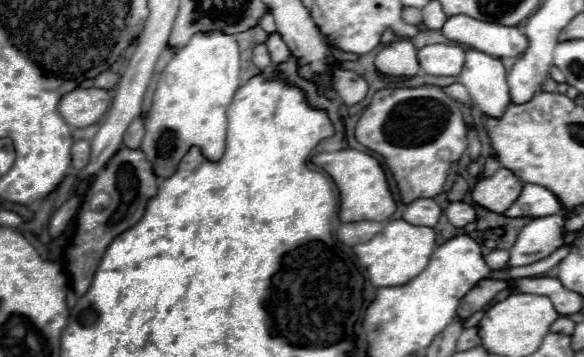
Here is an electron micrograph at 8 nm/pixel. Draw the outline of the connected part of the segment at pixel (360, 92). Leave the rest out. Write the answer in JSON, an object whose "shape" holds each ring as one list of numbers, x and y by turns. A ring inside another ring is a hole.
{"shape":[[336,68,334,76,336,76,336,92,346,106,352,106,364,100,368,92,368,82,364,78,356,76,356,72,342,70,342,68]]}

